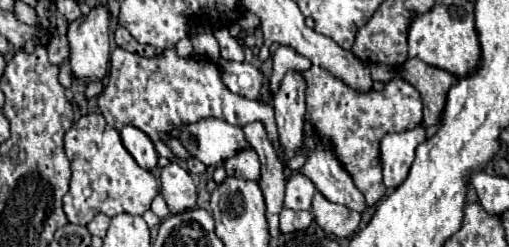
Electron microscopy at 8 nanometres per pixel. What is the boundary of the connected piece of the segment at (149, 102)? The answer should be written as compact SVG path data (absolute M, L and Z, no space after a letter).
M117 47L111 53L111 79L97 97L105 121L121 129L133 125L147 133L153 141L159 141L167 135L179 137L179 125L197 123L207 117L223 119L232 125L244 126L254 121L265 121L269 131L269 140L279 155L281 163L293 172L298 172L308 157L308 147L303 145L293 160L285 161L279 143L277 125L273 123L273 107L261 105L253 99L231 93L221 79L219 67L213 61L197 57L179 57L175 49L165 49L157 57L141 57Z

